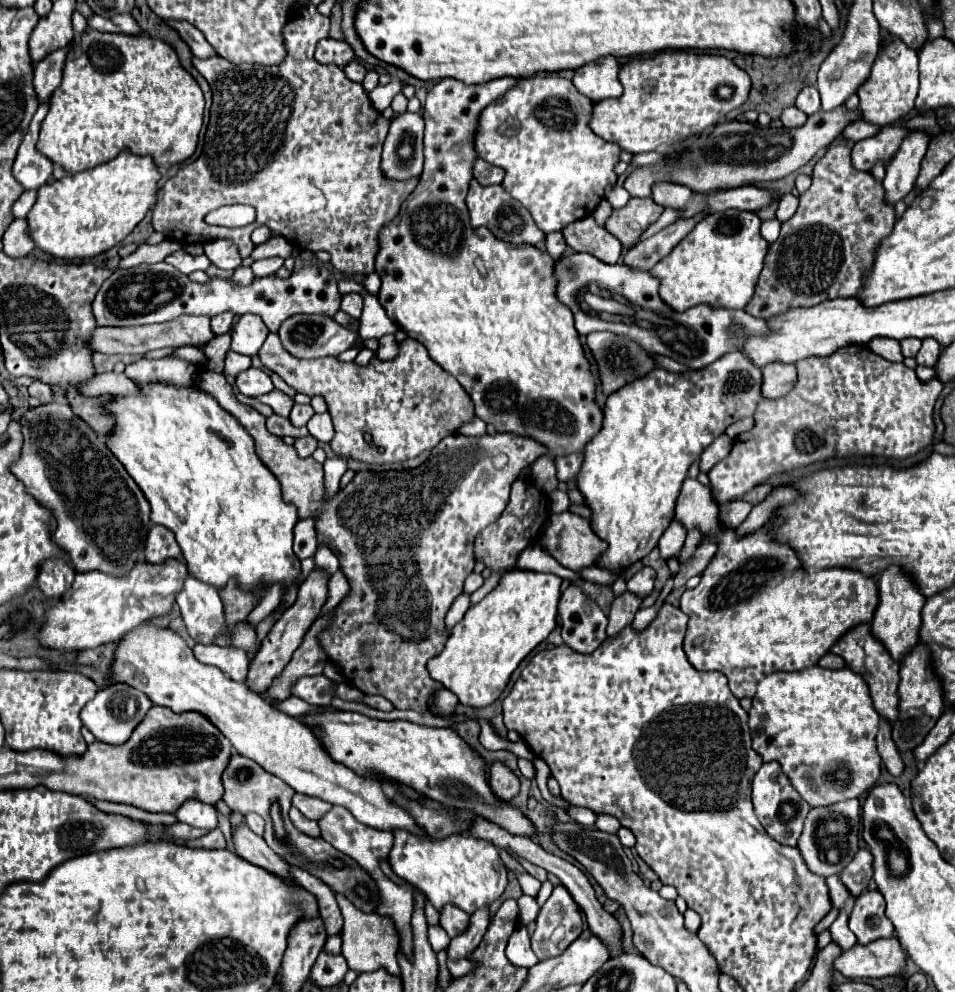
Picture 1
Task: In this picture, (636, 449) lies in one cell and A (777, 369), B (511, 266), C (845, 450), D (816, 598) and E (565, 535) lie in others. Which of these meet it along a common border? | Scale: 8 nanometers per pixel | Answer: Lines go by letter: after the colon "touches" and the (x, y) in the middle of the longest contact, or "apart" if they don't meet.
A: touches (761, 383)
B: touches (598, 432)
C: touches (757, 407)
D: touches (676, 498)
E: touches (599, 538)

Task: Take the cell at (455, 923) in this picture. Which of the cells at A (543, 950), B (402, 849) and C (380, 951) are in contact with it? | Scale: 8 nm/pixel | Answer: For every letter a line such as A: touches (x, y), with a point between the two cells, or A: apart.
A: apart
B: touches (456, 906)
C: apart

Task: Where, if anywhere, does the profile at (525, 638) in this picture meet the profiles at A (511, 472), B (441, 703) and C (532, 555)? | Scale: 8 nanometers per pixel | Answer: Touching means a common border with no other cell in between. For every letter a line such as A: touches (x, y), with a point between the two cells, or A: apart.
A: touches (430, 661)
B: touches (453, 693)
C: touches (540, 571)

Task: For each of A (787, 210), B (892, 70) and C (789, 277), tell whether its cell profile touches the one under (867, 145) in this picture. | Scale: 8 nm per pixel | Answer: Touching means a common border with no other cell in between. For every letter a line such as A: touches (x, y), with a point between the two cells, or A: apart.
A: apart
B: touches (888, 124)
C: touches (854, 166)

